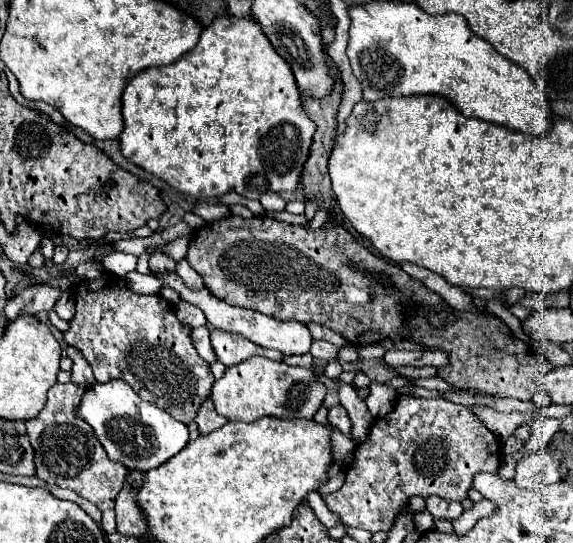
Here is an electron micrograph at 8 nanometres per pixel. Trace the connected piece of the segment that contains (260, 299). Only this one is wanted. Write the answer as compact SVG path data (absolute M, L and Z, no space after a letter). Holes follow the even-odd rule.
M230 215L222 221L206 223L200 231L196 231L196 237L186 253L186 261L218 299L230 305L256 309L278 317L280 321L294 319L300 323L322 323L340 333L354 347L378 343L390 335L404 335L404 301L420 301L430 309L442 305L440 295L412 279L400 269L400 265L392 265L390 261L376 257L344 227L308 231L266 215L252 219ZM362 261L372 261L372 269L388 271L392 279L398 279L394 281L394 287L378 285L374 277L358 273L350 267L350 263L362 265ZM356 289L370 293L370 301L356 303L352 297Z

